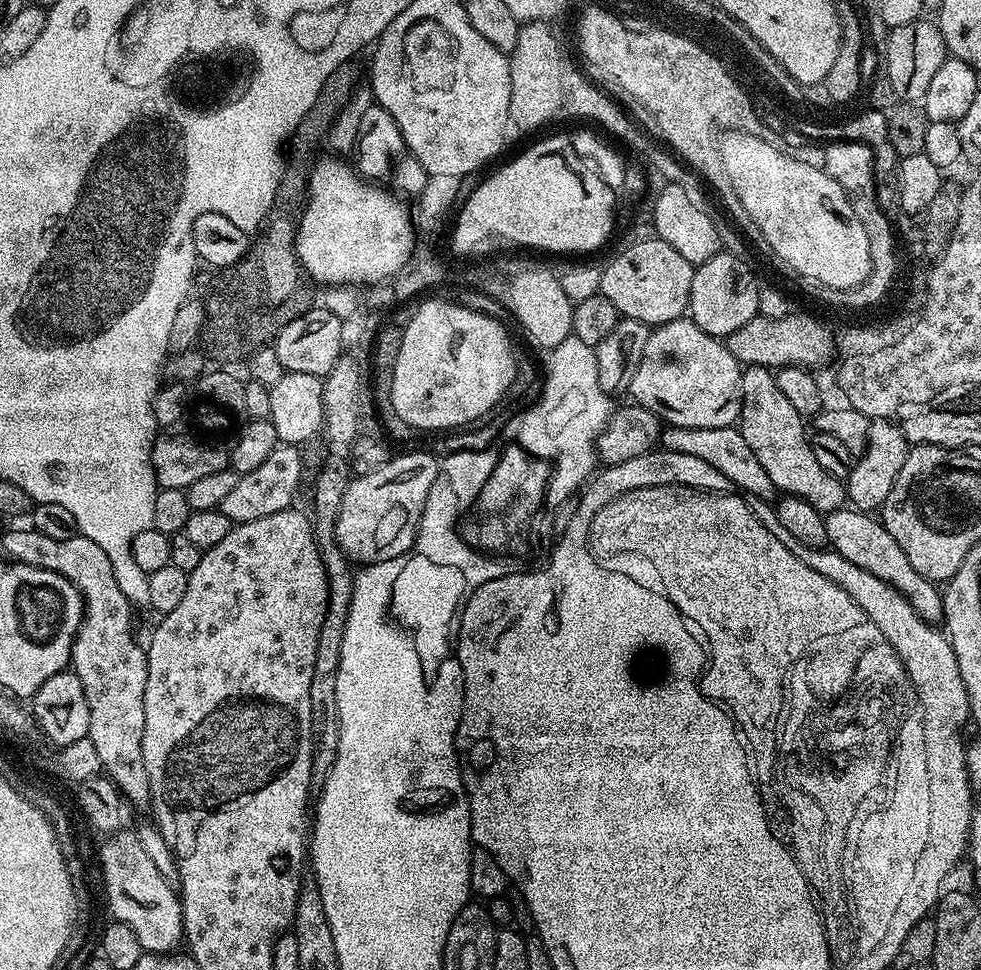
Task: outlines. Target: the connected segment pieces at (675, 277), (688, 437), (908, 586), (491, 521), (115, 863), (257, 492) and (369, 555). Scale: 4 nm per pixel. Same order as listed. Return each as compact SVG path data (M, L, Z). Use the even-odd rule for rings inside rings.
M659 238L640 240L629 248L624 248L604 268L604 277L600 276L600 295L605 296L616 307L625 320L637 320L649 326L659 326L671 320L681 319L687 313L690 302L690 282L694 282L694 265L686 262L674 246Z
M668 426L662 432L662 448L665 452L690 454L694 458L710 462L710 466L726 474L726 478L730 478L730 482L734 482L741 493L757 496L769 502L777 499L778 493L774 482L770 482L770 474L766 474L762 462L758 462L758 457L754 455L754 450L750 450L746 438L742 438L739 427L674 428Z
M851 506L827 513L824 521L829 545L835 552L842 554L846 562L854 562L854 566L862 566L862 570L870 570L874 578L882 578L887 584L897 588L910 602L910 606L914 606L921 620L925 620L928 624L939 625L944 619L944 597L941 589L933 581L922 578L922 574L918 574L918 570L910 566L902 546L894 542L890 530L886 530L886 526L874 517L875 515L861 512L859 508Z
M512 448L512 452L504 456L504 464L494 466L484 486L484 496L480 496L480 504L472 504L472 520L468 520L468 528L464 528L468 540L472 540L472 544L484 544L484 548L512 548L512 536L520 532L520 524L528 520L528 512L536 508L536 502L545 499L541 484L544 484L544 464L524 460L524 452Z
M117 830L103 841L100 852L107 868L102 875L102 889L108 895L107 911L112 911L119 923L130 926L130 930L138 934L138 942L145 953L175 953L184 940L184 911L180 909L180 896L177 889L166 886L153 859L142 850L135 831Z
M280 444L258 466L258 470L250 470L241 475L240 481L230 489L230 495L220 504L218 511L226 514L233 525L254 522L254 518L266 518L266 514L278 514L278 510L293 507L296 495L300 492L300 483L304 480L304 460L300 457L301 449L294 444Z
M404 452L370 474L349 479L336 523L336 541L349 561L360 566L377 564L412 551L437 467L437 457L428 452Z

